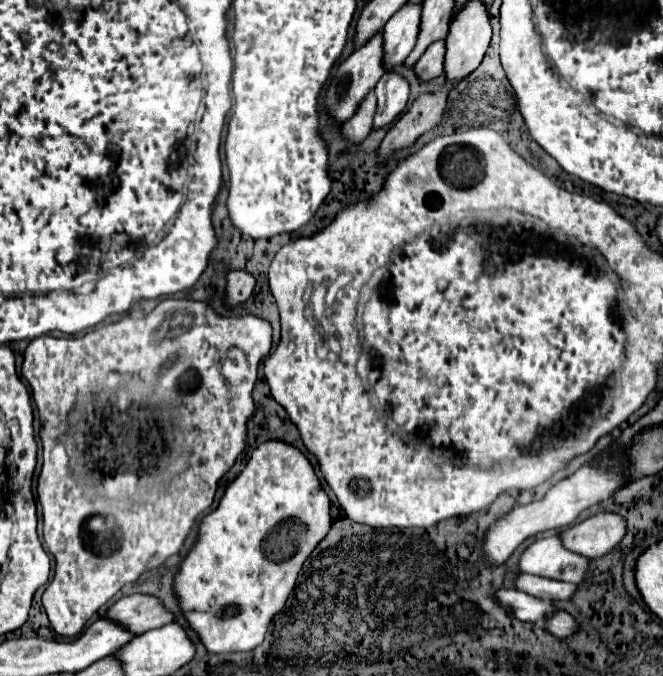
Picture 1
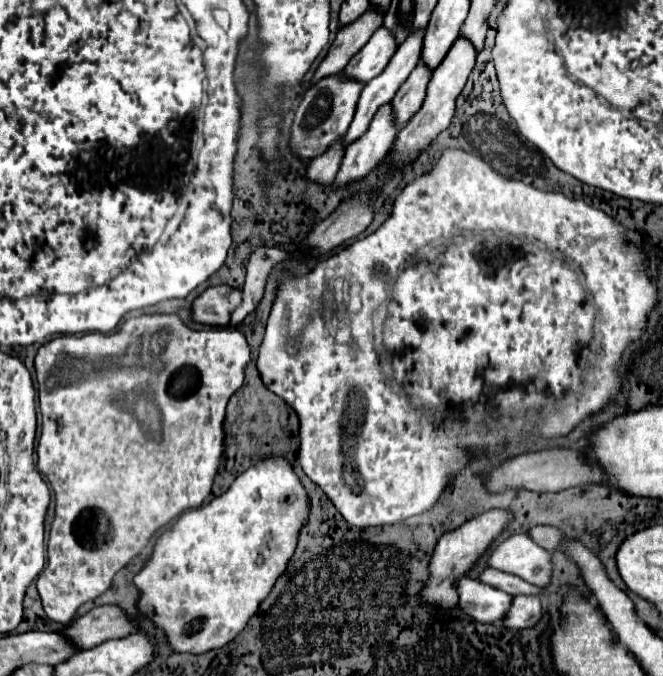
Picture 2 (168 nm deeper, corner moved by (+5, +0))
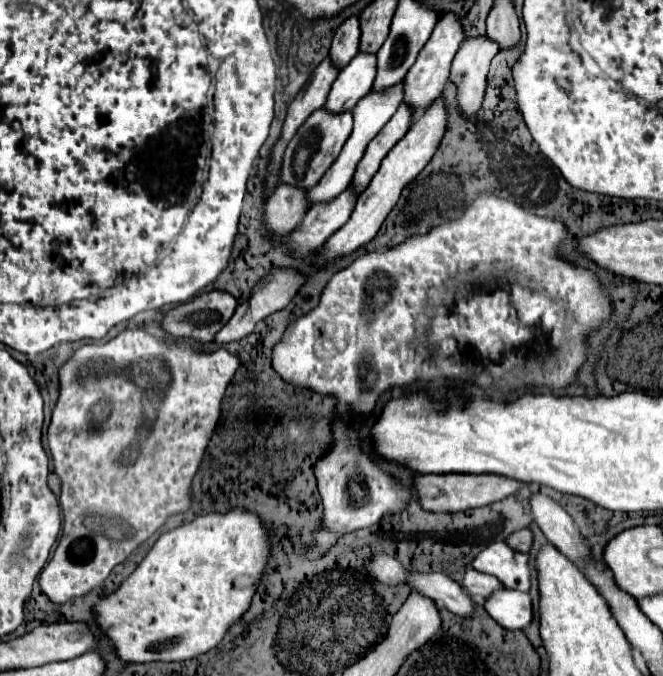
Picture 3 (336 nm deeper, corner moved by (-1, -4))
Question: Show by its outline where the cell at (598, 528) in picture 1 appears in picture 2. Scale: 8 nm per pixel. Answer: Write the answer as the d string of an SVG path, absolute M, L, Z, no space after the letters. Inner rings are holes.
M533 526L527 534L529 534L531 540L535 540L537 544L541 544L541 548L545 548L545 550L559 548L561 532L555 526Z

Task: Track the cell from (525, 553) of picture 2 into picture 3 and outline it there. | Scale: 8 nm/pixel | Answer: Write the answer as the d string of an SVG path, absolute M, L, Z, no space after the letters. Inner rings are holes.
M505 542L489 544L483 552L479 552L479 556L473 560L471 566L479 572L499 578L507 588L515 588L523 592L531 590L533 566L529 554L515 552Z

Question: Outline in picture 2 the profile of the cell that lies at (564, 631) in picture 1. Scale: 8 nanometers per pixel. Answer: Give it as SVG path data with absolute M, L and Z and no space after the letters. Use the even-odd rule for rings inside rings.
M513 596L511 608L505 614L503 626L509 630L525 630L541 620L539 596Z

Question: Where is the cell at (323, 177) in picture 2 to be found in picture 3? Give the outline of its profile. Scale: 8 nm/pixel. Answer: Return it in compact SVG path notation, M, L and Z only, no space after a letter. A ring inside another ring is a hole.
M291 184L277 186L265 208L265 228L273 236L283 236L291 232L303 220L305 212L311 206L307 192L309 190L295 188Z

